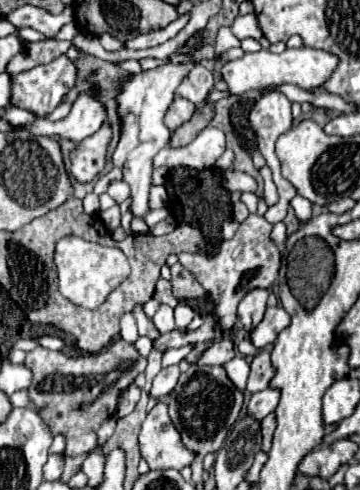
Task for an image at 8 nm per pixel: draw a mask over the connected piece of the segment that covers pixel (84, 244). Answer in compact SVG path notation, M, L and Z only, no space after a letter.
M76 236L64 237L56 243L54 263L60 281L60 293L74 305L86 309L98 309L106 297L130 275L128 259L118 247L106 247Z

